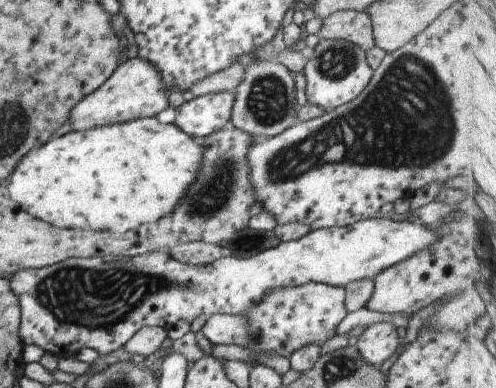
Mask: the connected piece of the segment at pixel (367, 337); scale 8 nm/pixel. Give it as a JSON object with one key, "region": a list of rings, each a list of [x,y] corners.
{"region":[[[379,323],[367,327],[360,335],[355,348],[368,365],[379,368],[393,356],[401,338],[395,327],[392,323]]]}

